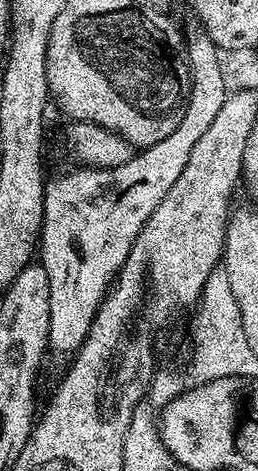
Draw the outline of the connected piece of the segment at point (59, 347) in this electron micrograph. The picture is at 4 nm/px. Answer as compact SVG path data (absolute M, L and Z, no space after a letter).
M190 18L182 24L182 35L188 49L188 69L190 70L190 102L186 114L182 114L182 122L174 130L174 134L162 138L162 142L154 142L150 147L137 151L130 162L113 168L77 167L77 172L64 172L47 181L44 186L44 225L38 237L38 263L46 270L46 278L50 278L50 334L49 349L56 352L75 354L84 345L90 326L98 314L100 304L108 289L112 287L120 267L126 262L134 242L140 237L142 226L158 210L158 202L166 198L166 190L178 182L182 170L186 170L186 162L190 162L190 153L198 143L198 138L206 134L207 128L214 122L218 110L222 110L222 102L230 93L222 82L220 63L216 43L204 29L200 19Z

